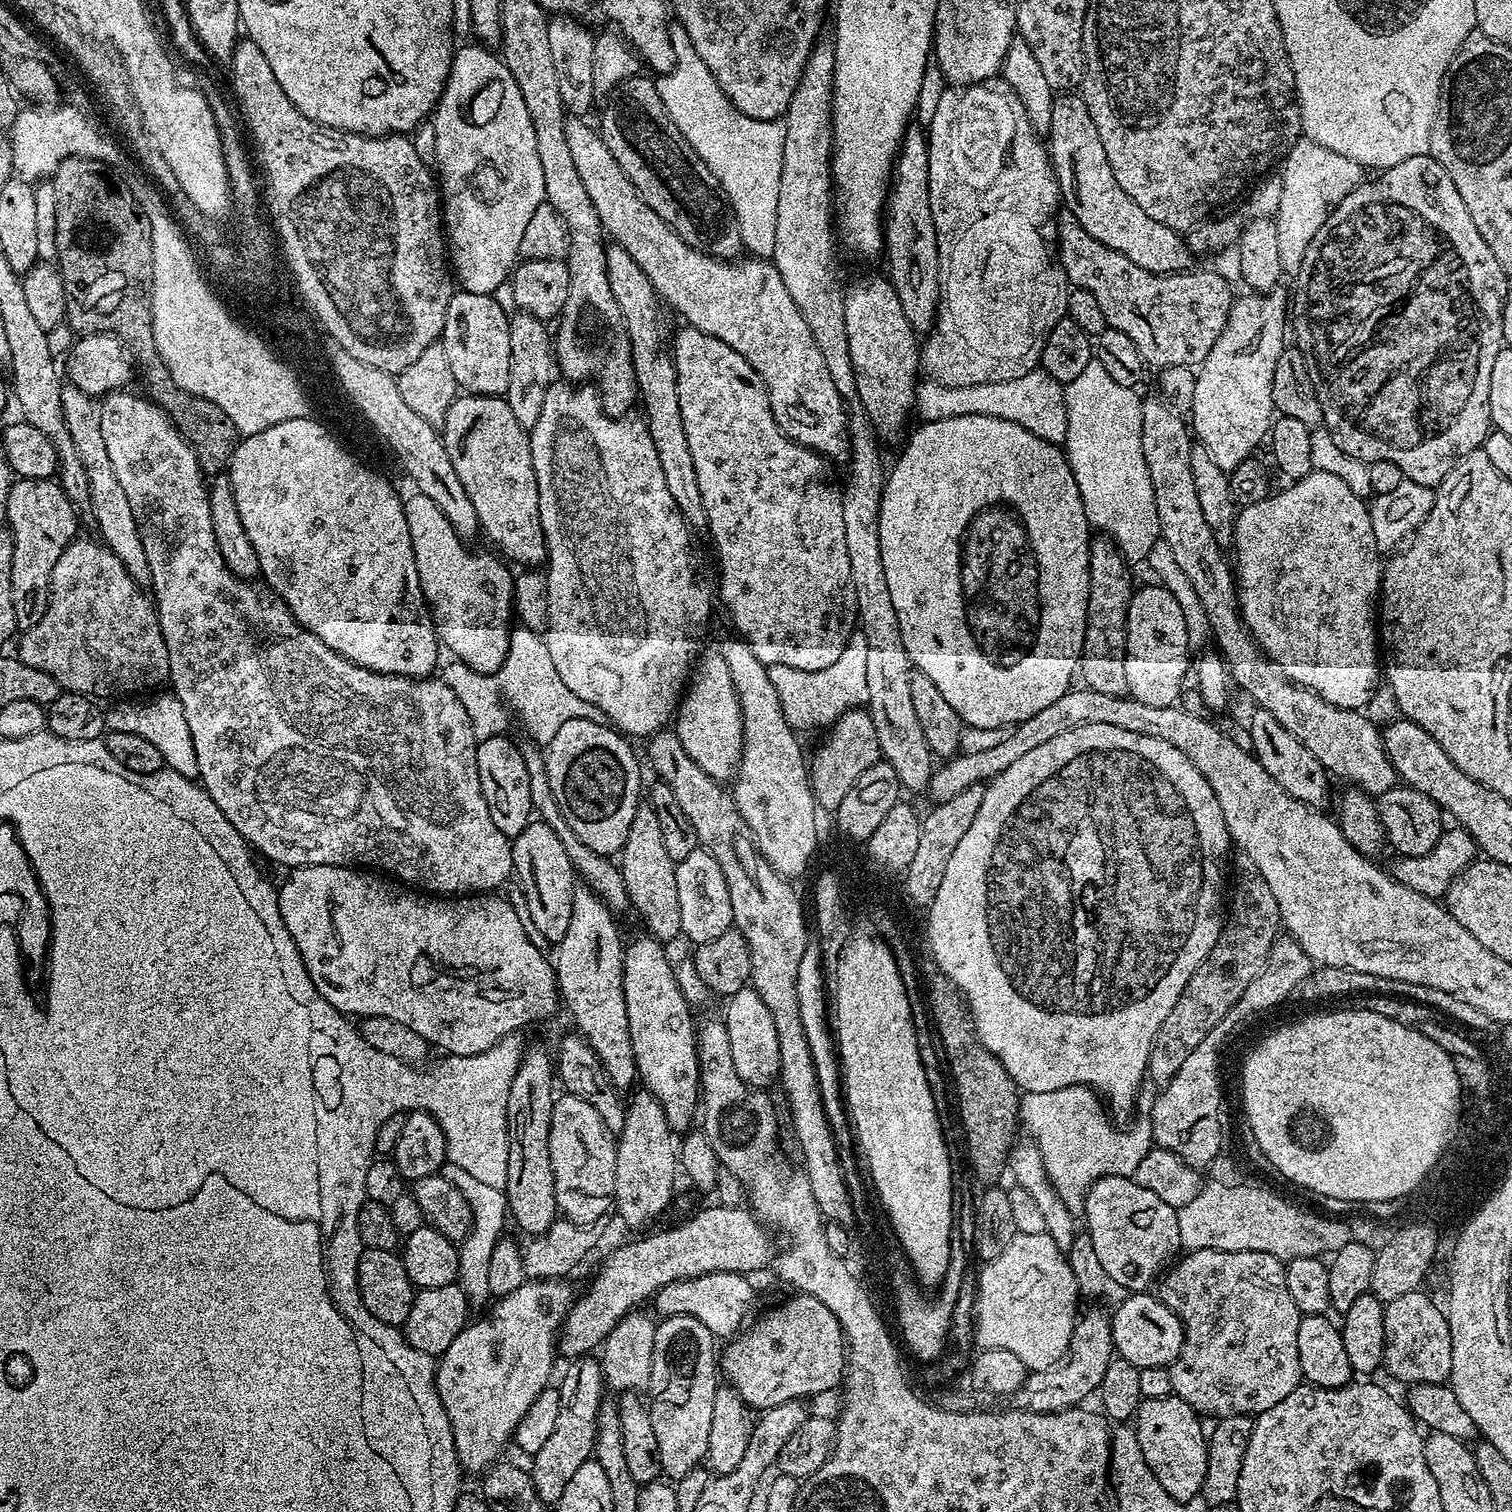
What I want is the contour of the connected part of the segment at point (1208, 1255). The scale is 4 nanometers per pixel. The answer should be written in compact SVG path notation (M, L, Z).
M1198 1249L1181 1255L1163 1273L1158 1289L1160 1301L1184 1327L1182 1350L1176 1361L1167 1367L1172 1395L1182 1398L1182 1402L1190 1405L1201 1417L1255 1418L1270 1410L1270 1406L1278 1406L1290 1390L1301 1384L1298 1326L1302 1314L1298 1306L1294 1306L1294 1298L1290 1298L1284 1266L1285 1261L1274 1254Z

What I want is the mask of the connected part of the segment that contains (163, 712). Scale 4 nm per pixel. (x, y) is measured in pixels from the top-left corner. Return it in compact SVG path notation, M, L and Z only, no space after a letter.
M171 692L162 693L140 694L115 701L115 705L105 711L105 727L111 732L137 734L149 739L161 751L164 765L169 771L195 779L197 755L186 714L183 713L182 704L175 695Z

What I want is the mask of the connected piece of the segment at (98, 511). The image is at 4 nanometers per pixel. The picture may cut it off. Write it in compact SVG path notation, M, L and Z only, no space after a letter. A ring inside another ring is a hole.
M64 386L62 404L70 438L74 442L74 448L78 450L78 456L82 458L82 464L86 466L86 480L90 482L90 513L96 518L96 526L100 530L99 539L122 562L122 566L126 566L130 578L134 578L141 586L151 585L150 562L146 562L146 550L138 534L138 522L134 522L130 501L118 483L110 454L106 450L106 441L102 438L101 401L87 396L82 390Z

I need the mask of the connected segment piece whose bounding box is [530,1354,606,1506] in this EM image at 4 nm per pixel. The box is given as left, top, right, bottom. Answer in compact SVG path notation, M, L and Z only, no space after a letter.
M595 1355L577 1356L569 1364L572 1365L565 1370L560 1386L558 1385L559 1396L554 1430L530 1460L534 1490L540 1501L549 1506L555 1506L560 1501L562 1490L566 1490L566 1482L570 1482L578 1466L582 1466L582 1462L593 1459L598 1410L606 1399L604 1369L600 1367L599 1359Z

